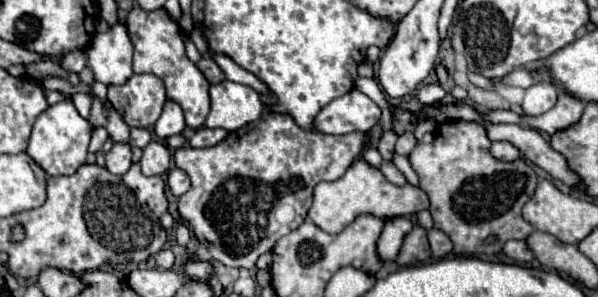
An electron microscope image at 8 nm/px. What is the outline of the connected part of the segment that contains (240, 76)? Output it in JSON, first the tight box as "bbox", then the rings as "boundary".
{"bbox":[211,52,268,94],"boundary":[[[211,52],[211,57],[224,71],[227,80],[248,85],[259,94],[268,93],[268,88],[260,79],[241,68],[230,57],[216,52]]]}

